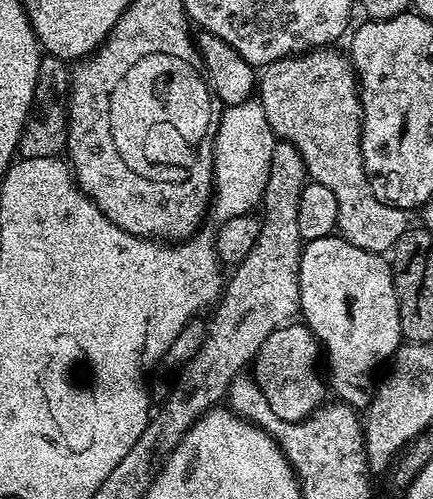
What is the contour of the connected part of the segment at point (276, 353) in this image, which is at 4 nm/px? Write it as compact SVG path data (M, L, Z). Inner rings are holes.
M297 324L281 326L275 332L271 332L267 340L263 340L263 348L259 348L257 357L251 363L251 374L259 384L263 396L267 396L271 412L275 412L279 420L301 422L310 414L314 414L326 401L327 386L322 375L321 378L317 375L317 358L319 362L317 338L309 331L308 326L293 325Z

